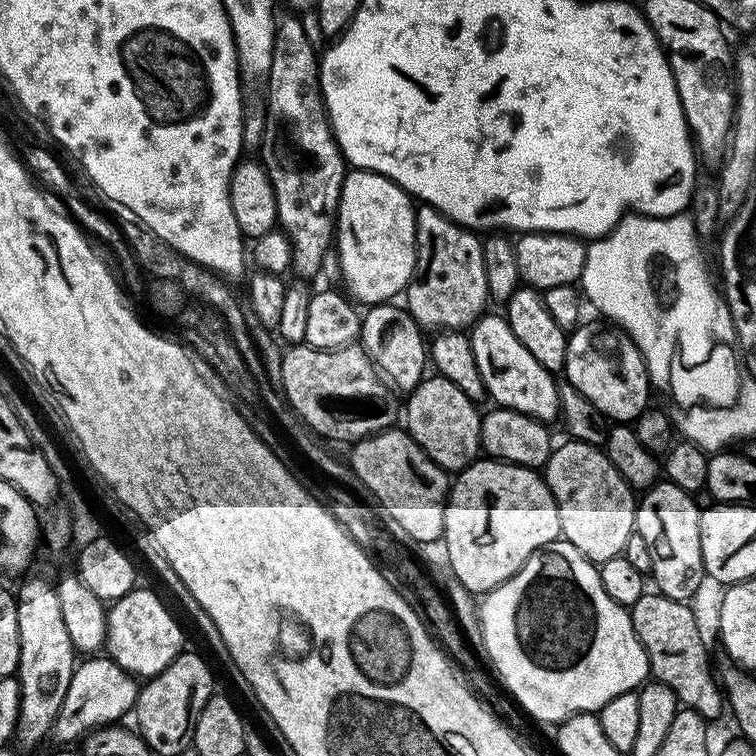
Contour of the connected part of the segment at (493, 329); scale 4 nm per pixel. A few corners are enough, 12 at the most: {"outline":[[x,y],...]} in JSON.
{"outline":[[503,315],[471,325],[474,362],[493,405],[556,420],[557,377]]}

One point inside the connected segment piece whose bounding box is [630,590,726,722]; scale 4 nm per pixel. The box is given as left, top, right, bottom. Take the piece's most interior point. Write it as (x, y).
(677, 657)

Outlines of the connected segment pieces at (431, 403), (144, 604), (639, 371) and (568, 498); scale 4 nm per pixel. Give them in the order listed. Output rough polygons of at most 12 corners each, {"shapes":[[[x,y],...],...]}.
{"shapes":[[[425,375],[402,404],[412,441],[449,474],[481,455],[481,409]],[[148,588],[108,608],[107,655],[137,678],[156,676],[184,644]],[[608,322],[571,329],[563,379],[612,422],[649,407],[638,346]],[[569,439],[542,469],[561,537],[599,566],[636,531],[632,485]]]}

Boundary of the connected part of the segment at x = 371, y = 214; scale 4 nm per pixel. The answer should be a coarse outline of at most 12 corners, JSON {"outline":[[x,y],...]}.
{"outline":[[349,171],[334,244],[343,287],[395,301],[416,265],[413,197]]}

